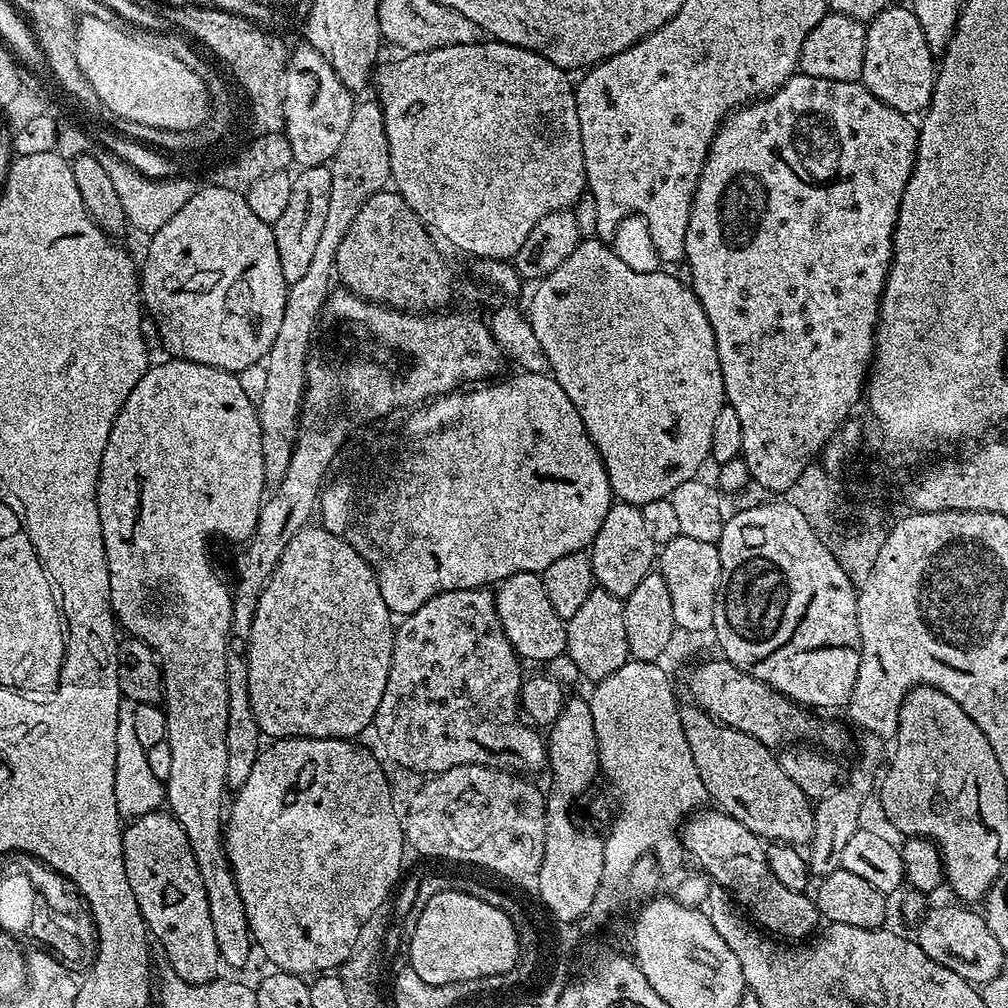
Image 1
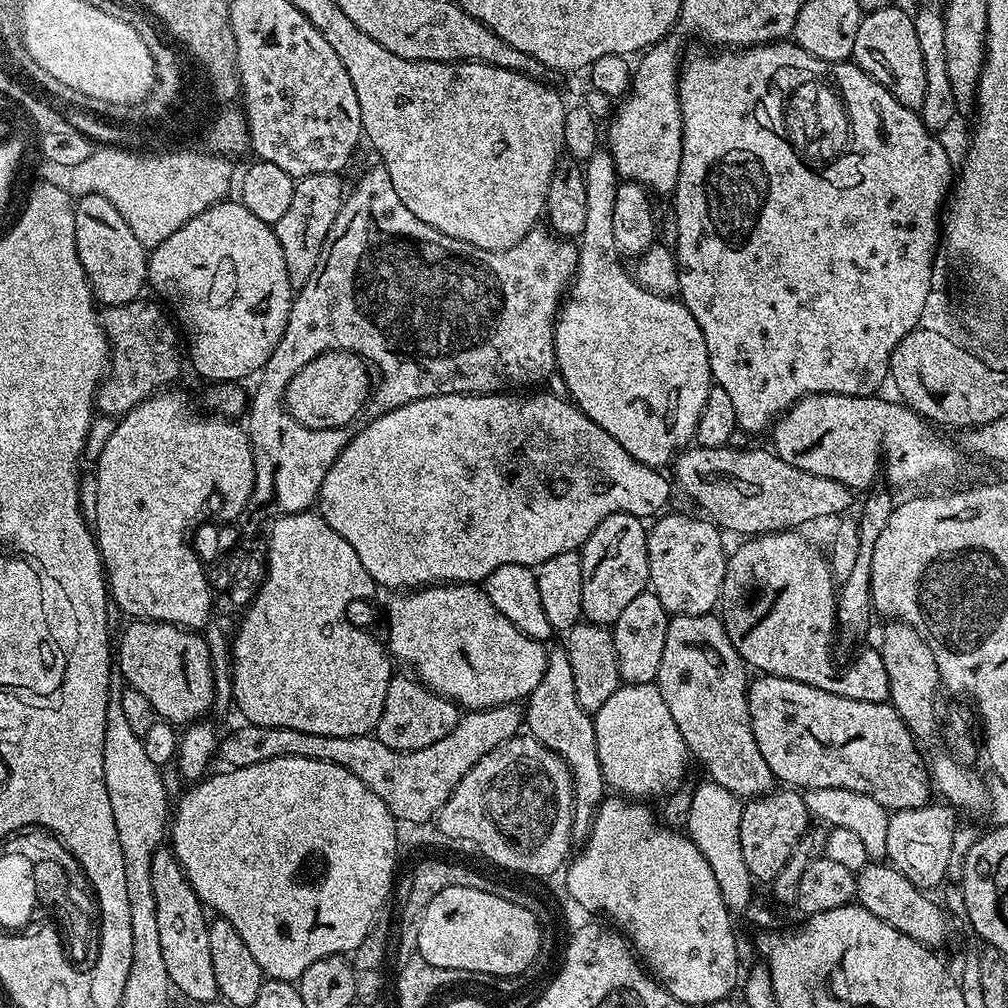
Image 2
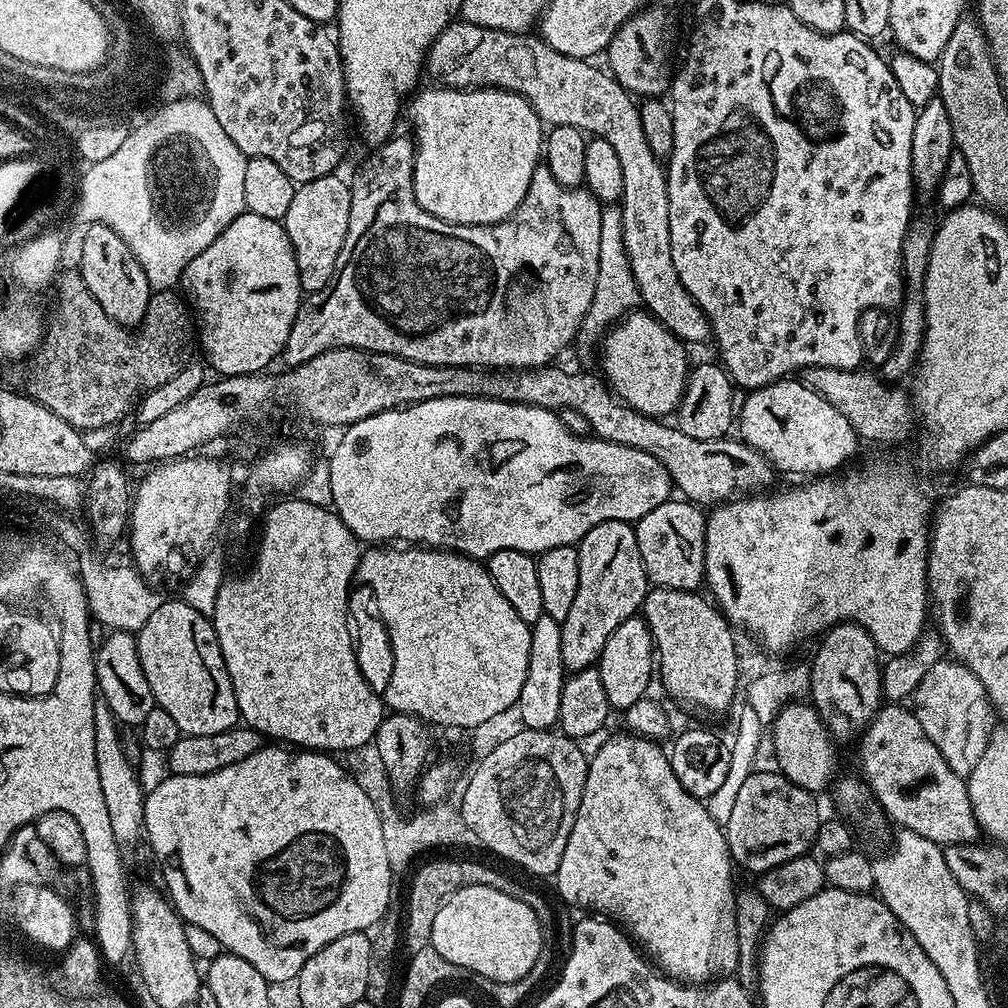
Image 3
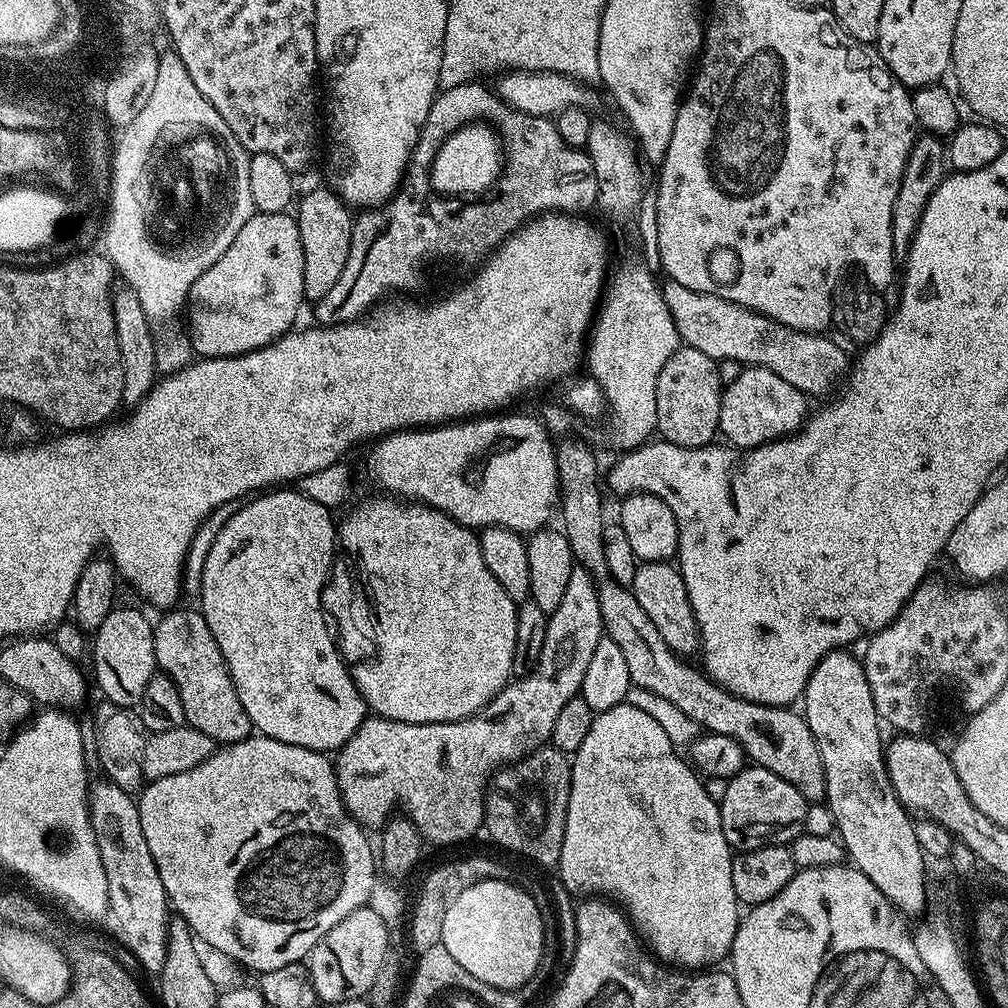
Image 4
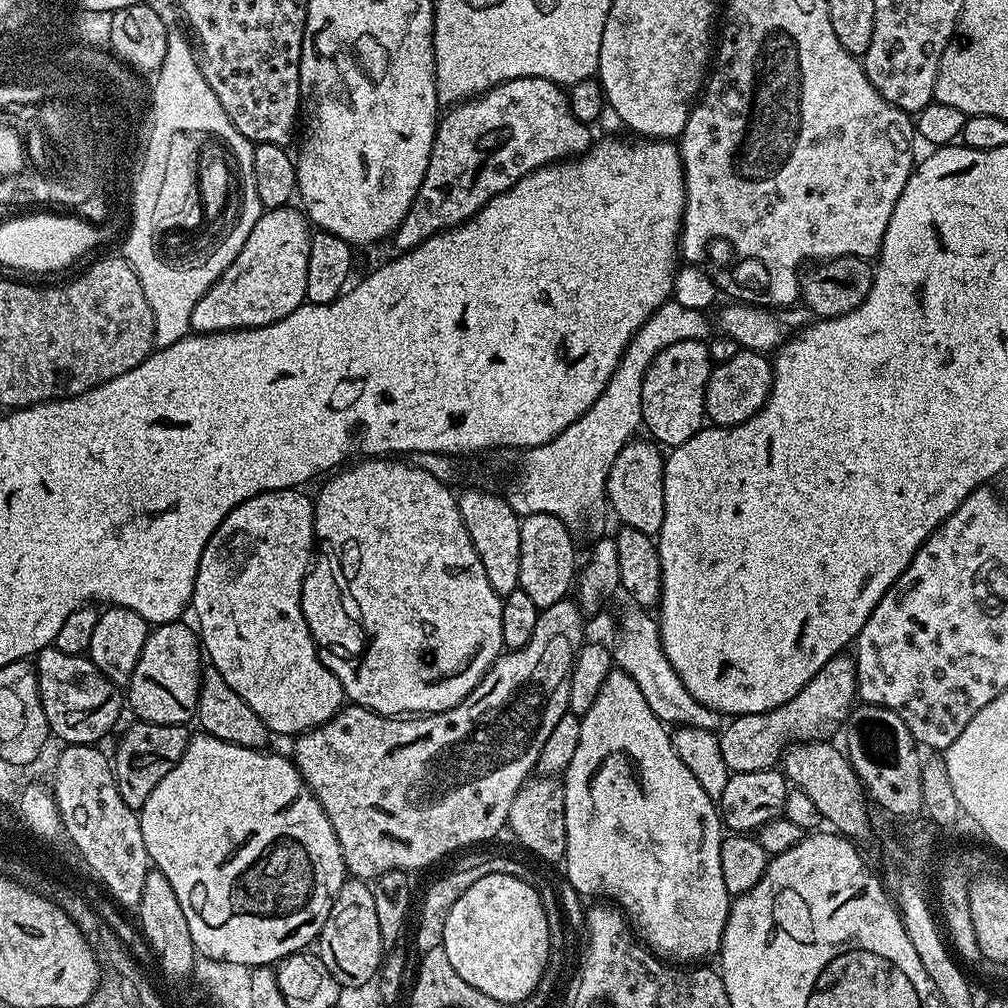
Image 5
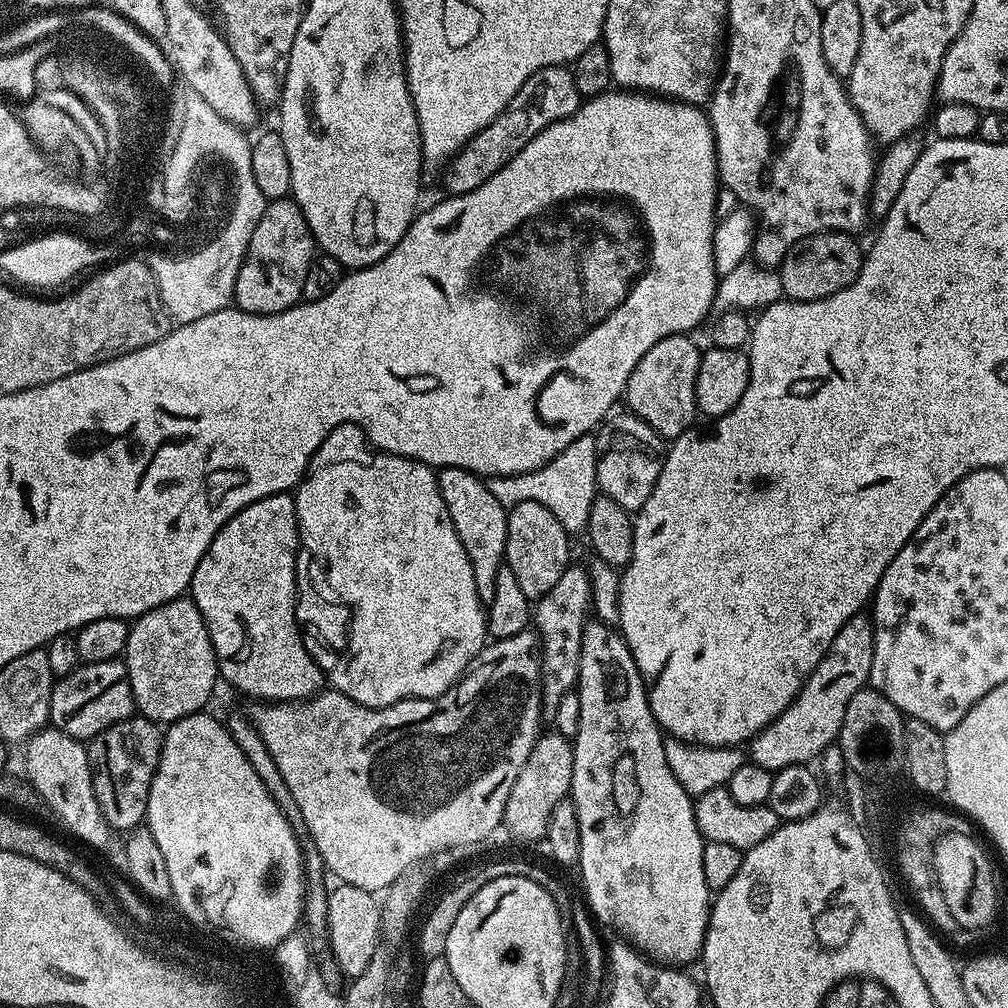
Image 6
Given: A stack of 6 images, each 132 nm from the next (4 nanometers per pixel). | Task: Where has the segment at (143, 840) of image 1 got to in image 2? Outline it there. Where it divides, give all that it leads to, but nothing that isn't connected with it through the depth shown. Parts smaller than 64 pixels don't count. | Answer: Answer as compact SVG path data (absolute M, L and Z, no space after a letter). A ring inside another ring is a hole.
M158 850L150 862L150 882L154 886L154 902L158 906L158 935L162 942L162 959L166 962L169 985L180 987L184 996L208 1004L217 999L220 987L214 978L214 962L210 959L209 917L194 894L178 858L171 850Z

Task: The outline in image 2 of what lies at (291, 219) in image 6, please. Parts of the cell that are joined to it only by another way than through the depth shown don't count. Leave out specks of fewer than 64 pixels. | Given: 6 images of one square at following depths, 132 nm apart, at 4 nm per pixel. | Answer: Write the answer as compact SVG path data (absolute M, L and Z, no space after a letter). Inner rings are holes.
M232 198L202 210L202 214L187 220L170 238L151 249L147 283L165 305L176 300L175 319L186 337L186 352L192 355L192 368L208 382L244 382L247 376L255 377L266 358L274 354L274 346L278 346L286 330L294 299L275 227L250 214L244 204Z

